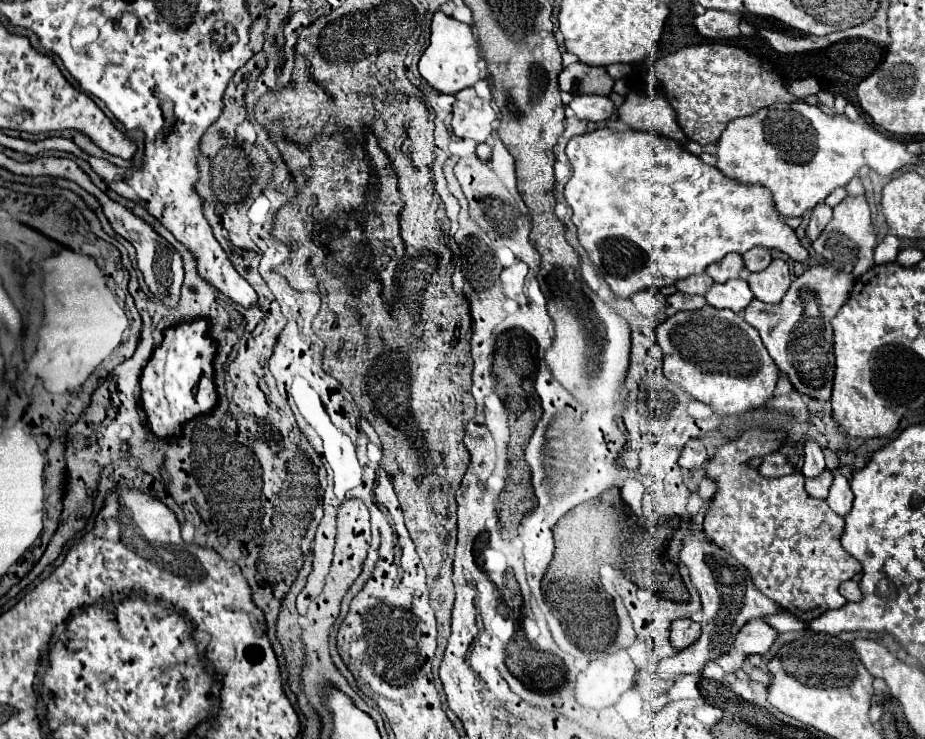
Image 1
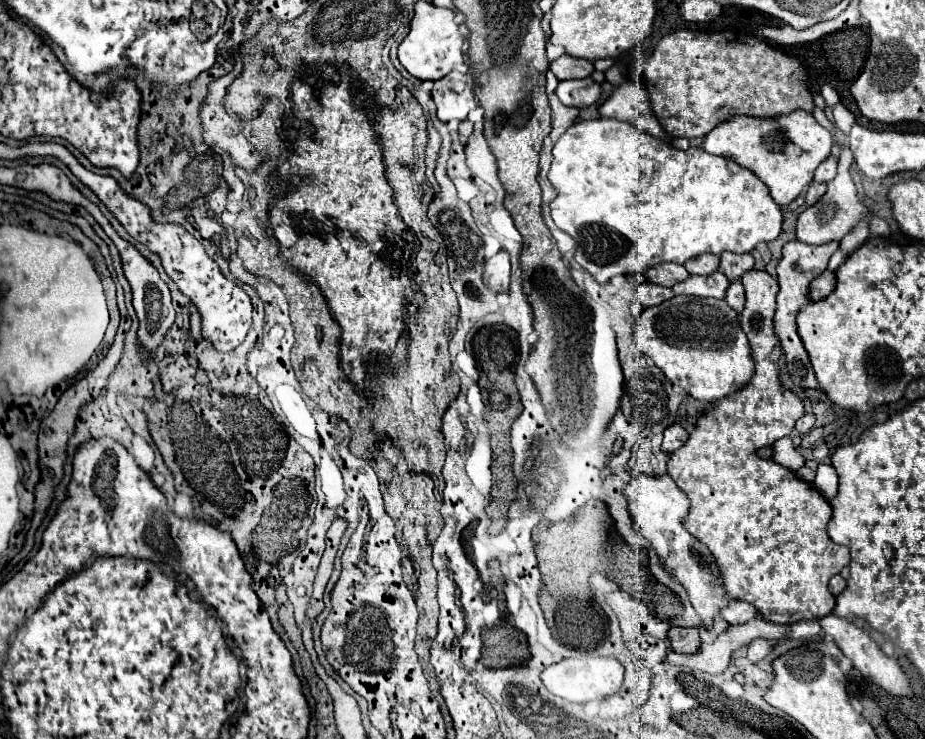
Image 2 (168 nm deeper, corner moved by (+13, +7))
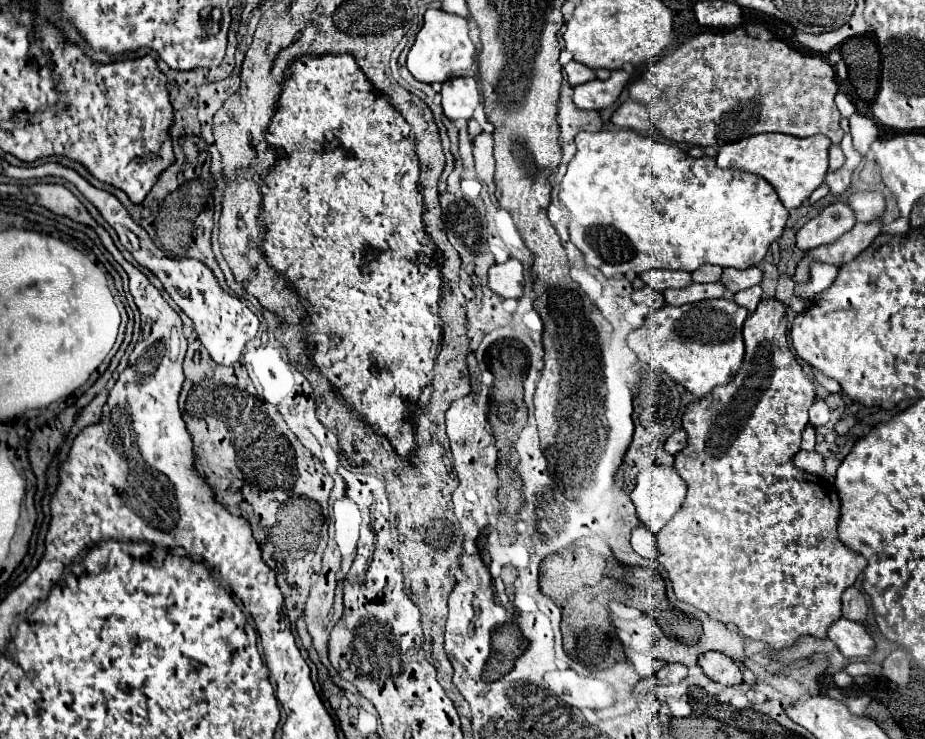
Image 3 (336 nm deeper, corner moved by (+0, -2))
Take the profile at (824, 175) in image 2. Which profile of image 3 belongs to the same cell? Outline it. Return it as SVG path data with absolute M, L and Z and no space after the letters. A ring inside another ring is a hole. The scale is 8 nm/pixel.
M832 145L830 147L830 171L838 171L842 169L846 163L846 157L842 153L842 149L838 145Z

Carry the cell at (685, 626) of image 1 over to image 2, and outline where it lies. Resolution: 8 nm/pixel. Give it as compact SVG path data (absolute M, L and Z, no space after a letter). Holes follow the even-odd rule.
M671 628L669 642L675 652L683 652L683 654L695 654L701 648L697 628Z

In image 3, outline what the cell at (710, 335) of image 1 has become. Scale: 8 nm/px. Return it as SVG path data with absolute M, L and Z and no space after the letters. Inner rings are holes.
M712 299L682 307L666 305L648 315L644 325L628 335L630 349L640 361L660 367L694 397L706 397L714 387L726 385L744 363L742 325L748 311L730 299Z

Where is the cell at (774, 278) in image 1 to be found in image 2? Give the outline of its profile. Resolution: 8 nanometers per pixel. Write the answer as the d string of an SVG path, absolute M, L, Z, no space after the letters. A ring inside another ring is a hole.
M749 270L743 274L741 282L745 286L747 302L739 316L739 324L751 346L755 374L739 392L707 404L707 410L689 432L687 444L669 454L667 474L691 500L691 508L683 524L687 526L687 532L709 548L729 600L745 600L753 604L763 620L775 624L819 620L835 608L835 596L829 592L827 584L831 576L839 574L843 566L849 564L849 550L827 536L831 506L815 484L801 480L793 474L793 470L777 462L767 462L757 456L761 446L773 444L775 440L791 434L797 418L803 416L803 402L795 392L783 386L779 364L771 360L771 352L779 344L773 326L777 280L763 270Z

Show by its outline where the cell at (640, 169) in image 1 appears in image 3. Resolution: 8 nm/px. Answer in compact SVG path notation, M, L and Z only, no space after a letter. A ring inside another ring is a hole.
M598 131L598 133L578 133L576 135L576 155L572 157L572 161L568 163L568 171L560 183L560 201L562 205L570 211L570 225L568 225L568 233L570 233L570 241L584 253L586 265L600 269L606 277L616 277L616 275L626 275L626 273L636 273L642 275L650 269L682 269L682 271L696 271L700 265L712 263L712 265L720 265L716 261L724 261L724 267L736 267L736 269L748 269L752 265L758 265L768 247L780 239L786 221L788 221L788 211L784 209L784 205L780 203L774 187L752 173L744 173L744 171L734 171L734 169L722 169L716 165L716 161L712 157L702 157L702 159L694 159L690 157L682 147L678 147L678 143L668 141L666 137L660 140L646 137L646 135L638 135L634 131Z

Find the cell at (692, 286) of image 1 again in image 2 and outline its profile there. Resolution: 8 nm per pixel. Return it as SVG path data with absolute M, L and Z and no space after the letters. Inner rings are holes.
M657 264L655 268L649 268L645 272L645 278L653 284L659 284L659 286L675 286L677 282L683 282L689 278L689 272L679 266L679 264Z

